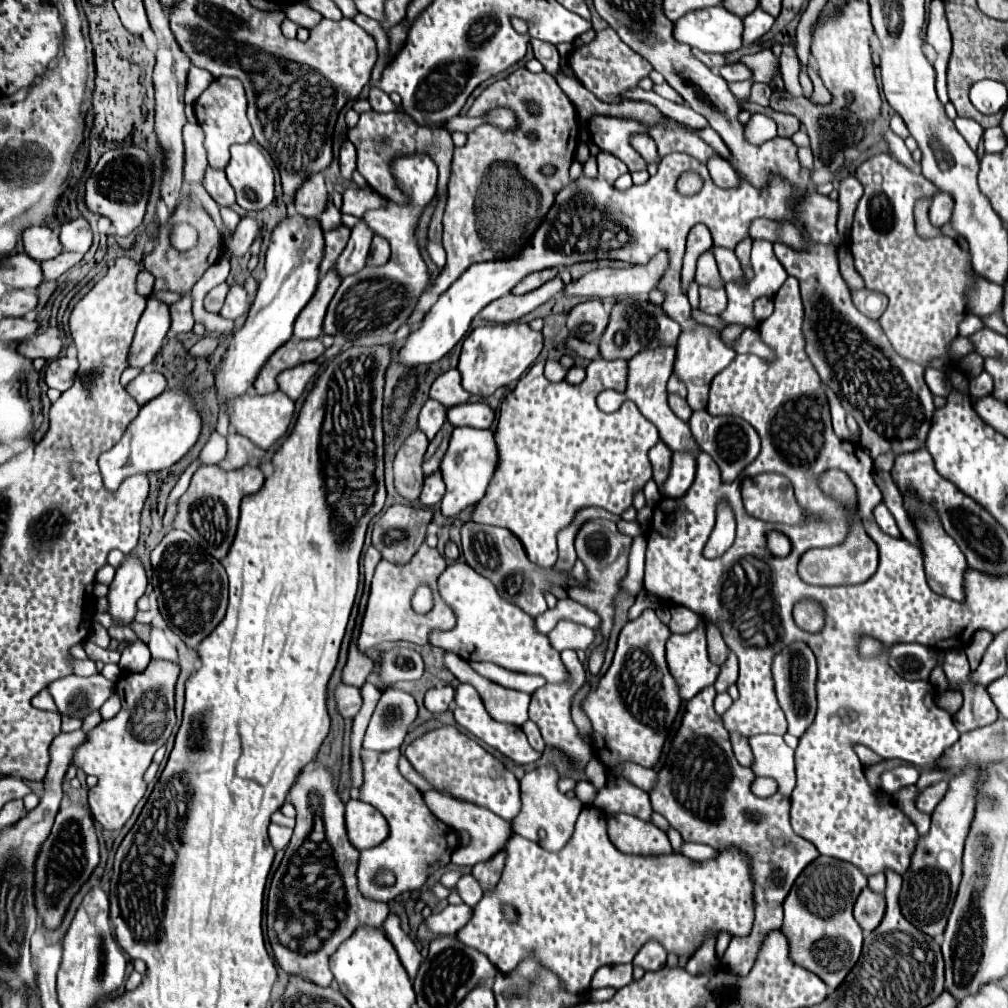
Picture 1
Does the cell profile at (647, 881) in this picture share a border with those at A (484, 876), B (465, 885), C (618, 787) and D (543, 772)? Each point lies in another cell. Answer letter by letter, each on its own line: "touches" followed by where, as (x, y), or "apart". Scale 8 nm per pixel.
A: touches (500, 873)
B: touches (478, 901)
C: touches (600, 809)
D: touches (545, 848)

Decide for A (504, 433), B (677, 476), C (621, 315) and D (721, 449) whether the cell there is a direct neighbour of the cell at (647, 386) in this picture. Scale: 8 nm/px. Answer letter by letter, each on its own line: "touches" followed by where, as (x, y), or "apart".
A: touches (645, 416)
B: touches (685, 451)
C: touches (652, 349)
D: touches (692, 436)

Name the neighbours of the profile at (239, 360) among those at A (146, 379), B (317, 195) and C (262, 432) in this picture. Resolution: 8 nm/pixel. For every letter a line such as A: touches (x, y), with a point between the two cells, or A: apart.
A: apart
B: touches (302, 214)
C: touches (237, 396)

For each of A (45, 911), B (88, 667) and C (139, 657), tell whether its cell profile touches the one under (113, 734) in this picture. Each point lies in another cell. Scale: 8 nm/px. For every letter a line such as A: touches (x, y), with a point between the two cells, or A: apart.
A: touches (90, 813)
B: apart
C: touches (139, 672)

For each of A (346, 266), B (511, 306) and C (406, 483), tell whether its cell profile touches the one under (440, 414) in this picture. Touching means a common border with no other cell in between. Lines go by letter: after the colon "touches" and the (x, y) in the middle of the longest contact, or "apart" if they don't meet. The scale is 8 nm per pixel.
A: apart
B: apart
C: touches (424, 434)

